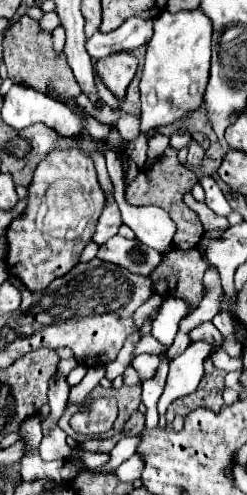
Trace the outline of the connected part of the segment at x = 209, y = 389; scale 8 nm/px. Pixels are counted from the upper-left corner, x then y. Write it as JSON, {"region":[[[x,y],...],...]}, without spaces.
{"region":[[[210,359],[204,361],[204,369],[206,369],[206,373],[204,373],[196,393],[180,397],[168,407],[168,413],[166,413],[168,423],[172,423],[176,415],[184,417],[186,413],[190,413],[194,409],[206,407],[206,409],[214,409],[214,413],[218,409],[222,409],[222,405],[224,405],[222,391],[224,391],[224,375],[226,373],[222,369],[216,369]]]}

